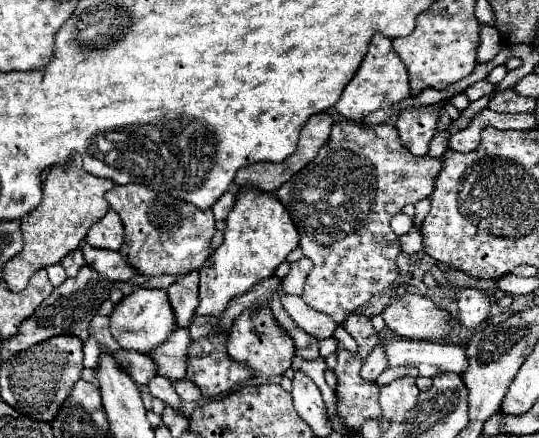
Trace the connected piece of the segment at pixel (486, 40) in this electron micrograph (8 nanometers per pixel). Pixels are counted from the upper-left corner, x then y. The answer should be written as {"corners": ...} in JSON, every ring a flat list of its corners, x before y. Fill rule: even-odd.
{"corners":[[480,26,478,62,490,62,502,50,502,36,494,26]]}

